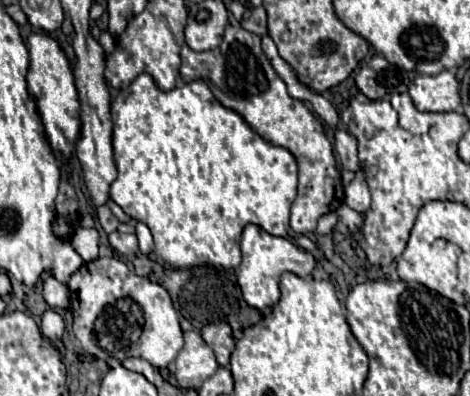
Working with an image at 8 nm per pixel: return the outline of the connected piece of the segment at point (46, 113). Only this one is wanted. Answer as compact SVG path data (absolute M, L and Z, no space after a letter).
M32 33L28 37L30 51L30 69L28 69L28 89L38 101L38 113L48 135L48 143L54 151L60 151L64 159L70 159L70 153L80 135L80 101L74 85L74 75L68 65L68 59L58 45L58 41L46 33Z

